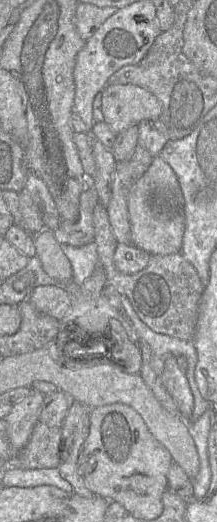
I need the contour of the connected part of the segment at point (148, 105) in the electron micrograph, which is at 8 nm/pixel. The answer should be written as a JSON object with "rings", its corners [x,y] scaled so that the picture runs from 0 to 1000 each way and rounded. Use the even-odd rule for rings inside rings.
{"rings":[[[493,161],[465,178],[479,234],[530,257],[613,239],[641,239],[659,230],[728,228],[742,222],[747,203],[724,186],[645,165],[618,161]]]}

